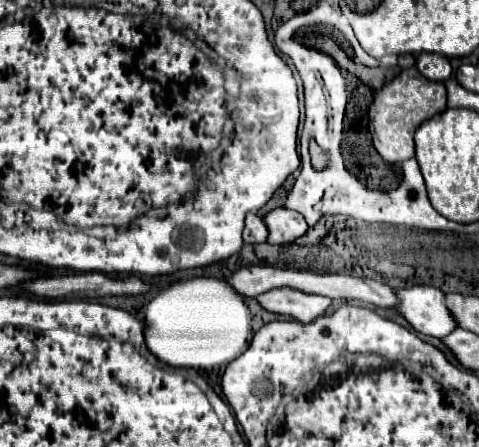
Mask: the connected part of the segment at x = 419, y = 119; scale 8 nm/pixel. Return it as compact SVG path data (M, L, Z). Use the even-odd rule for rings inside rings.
M416 68L402 70L390 84L386 84L380 92L374 94L374 102L368 112L368 130L372 134L374 148L378 150L378 154L388 164L398 164L414 158L414 132L430 116L438 116L448 108L446 98L448 92L444 82L432 82L428 78L422 78Z

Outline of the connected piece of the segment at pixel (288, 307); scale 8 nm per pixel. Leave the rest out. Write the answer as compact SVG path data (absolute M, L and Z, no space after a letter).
M290 286L268 290L266 294L260 294L256 300L260 302L264 310L288 316L298 322L312 322L314 318L322 316L334 304L332 298L326 298L320 294L306 294Z

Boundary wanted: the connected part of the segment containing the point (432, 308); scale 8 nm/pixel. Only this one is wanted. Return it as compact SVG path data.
M434 286L400 288L398 298L400 298L398 312L412 324L414 330L422 334L444 338L454 328L458 328L450 314L450 308L446 306L442 290Z

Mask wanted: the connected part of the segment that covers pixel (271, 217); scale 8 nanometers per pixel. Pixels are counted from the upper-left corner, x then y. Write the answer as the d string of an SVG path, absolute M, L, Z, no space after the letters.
M276 208L276 210L272 210L270 214L266 214L264 222L266 222L268 230L270 230L268 242L270 244L278 244L278 246L292 244L294 240L298 240L300 236L304 236L306 230L308 230L308 224L302 218L302 214L292 212L288 208Z

